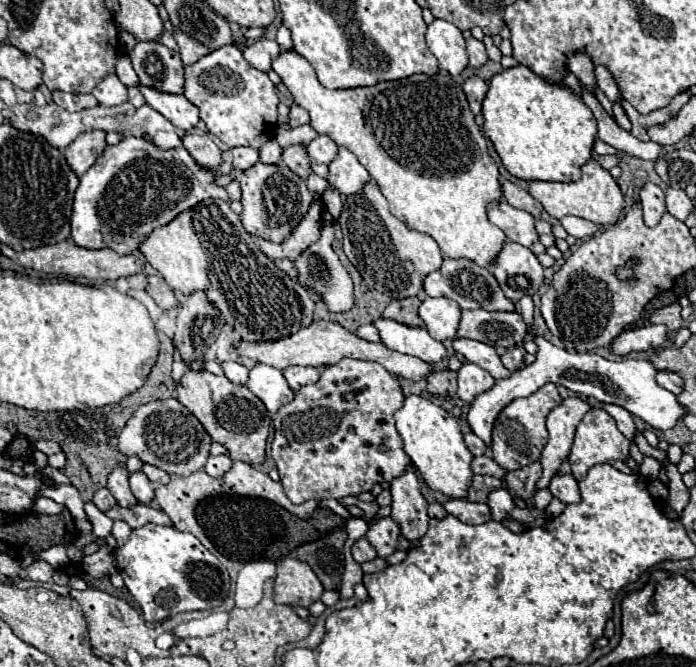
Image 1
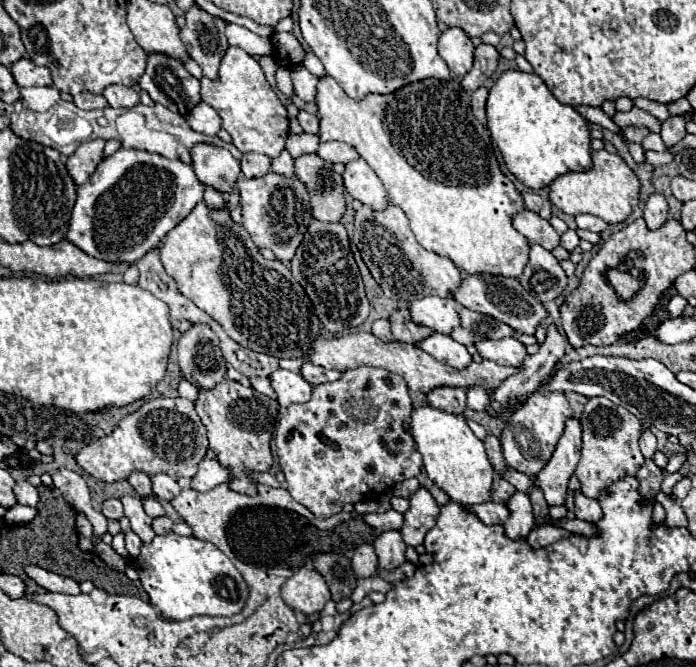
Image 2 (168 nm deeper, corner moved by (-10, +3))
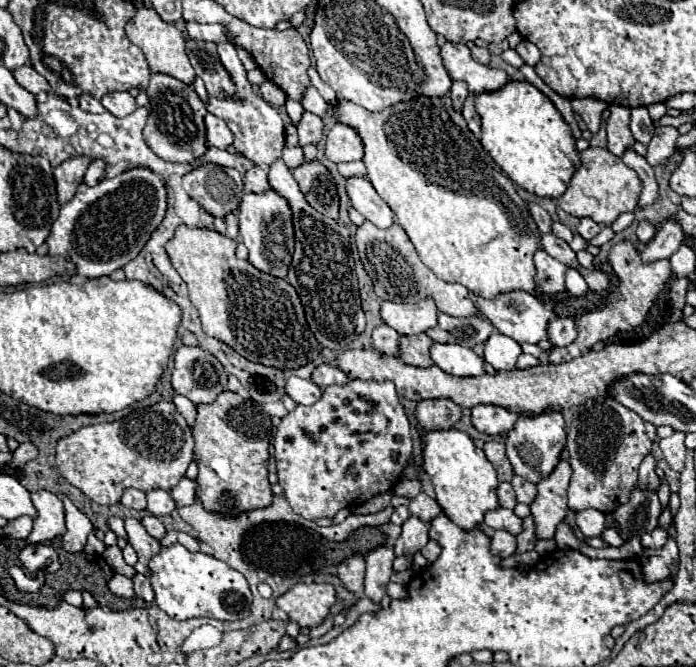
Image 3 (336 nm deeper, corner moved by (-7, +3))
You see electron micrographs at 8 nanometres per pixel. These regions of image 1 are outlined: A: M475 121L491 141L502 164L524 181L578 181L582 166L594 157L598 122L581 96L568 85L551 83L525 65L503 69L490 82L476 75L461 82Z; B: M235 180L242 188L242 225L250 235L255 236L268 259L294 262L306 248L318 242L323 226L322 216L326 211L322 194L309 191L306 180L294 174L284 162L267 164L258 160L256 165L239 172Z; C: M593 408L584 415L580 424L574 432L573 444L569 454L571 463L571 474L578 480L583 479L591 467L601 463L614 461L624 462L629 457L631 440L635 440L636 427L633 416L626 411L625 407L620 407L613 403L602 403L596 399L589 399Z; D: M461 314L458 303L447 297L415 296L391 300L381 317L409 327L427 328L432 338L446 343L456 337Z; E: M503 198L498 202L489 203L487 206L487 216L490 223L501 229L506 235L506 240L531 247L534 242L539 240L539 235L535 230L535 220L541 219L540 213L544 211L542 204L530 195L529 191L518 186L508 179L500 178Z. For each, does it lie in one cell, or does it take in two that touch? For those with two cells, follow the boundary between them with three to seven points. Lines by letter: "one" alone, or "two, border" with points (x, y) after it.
A: two, border (489, 82), (485, 97), (481, 102), (481, 125)
B: two, border (313, 194), (308, 210), (280, 242), (273, 242), (258, 235), (255, 236)
C: two, border (593, 407), (599, 406), (613, 420), (615, 426), (630, 440)
D: two, border (422, 297), (417, 308), (417, 314), (425, 327)
E: two, border (502, 198), (517, 208), (525, 210), (534, 220)

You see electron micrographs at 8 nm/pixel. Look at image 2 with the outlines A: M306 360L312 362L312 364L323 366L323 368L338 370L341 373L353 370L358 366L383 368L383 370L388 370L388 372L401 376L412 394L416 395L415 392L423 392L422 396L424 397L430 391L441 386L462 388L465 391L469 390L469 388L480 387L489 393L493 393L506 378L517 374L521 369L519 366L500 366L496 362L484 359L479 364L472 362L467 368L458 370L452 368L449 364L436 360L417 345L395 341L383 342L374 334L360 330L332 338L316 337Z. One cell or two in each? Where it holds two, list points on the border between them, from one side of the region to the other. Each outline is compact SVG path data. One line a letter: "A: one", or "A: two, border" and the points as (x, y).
A: one

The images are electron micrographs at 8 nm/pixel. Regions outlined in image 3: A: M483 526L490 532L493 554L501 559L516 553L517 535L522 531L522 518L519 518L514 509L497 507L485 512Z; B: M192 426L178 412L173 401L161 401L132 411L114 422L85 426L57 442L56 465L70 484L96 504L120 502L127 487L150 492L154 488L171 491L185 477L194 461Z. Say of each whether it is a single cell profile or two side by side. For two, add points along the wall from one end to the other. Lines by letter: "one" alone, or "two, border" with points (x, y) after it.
A: two, border (491, 531), (494, 529), (506, 529), (516, 536)
B: one

